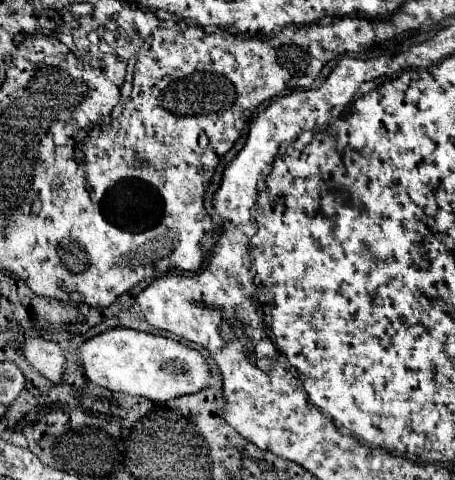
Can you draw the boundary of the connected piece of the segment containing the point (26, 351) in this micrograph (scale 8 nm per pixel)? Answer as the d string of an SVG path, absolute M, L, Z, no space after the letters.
M36 337L36 339L26 341L26 345L22 345L18 351L48 381L52 381L52 383L62 381L64 365L66 365L66 351L62 347L58 347L58 343L46 341L42 337Z

